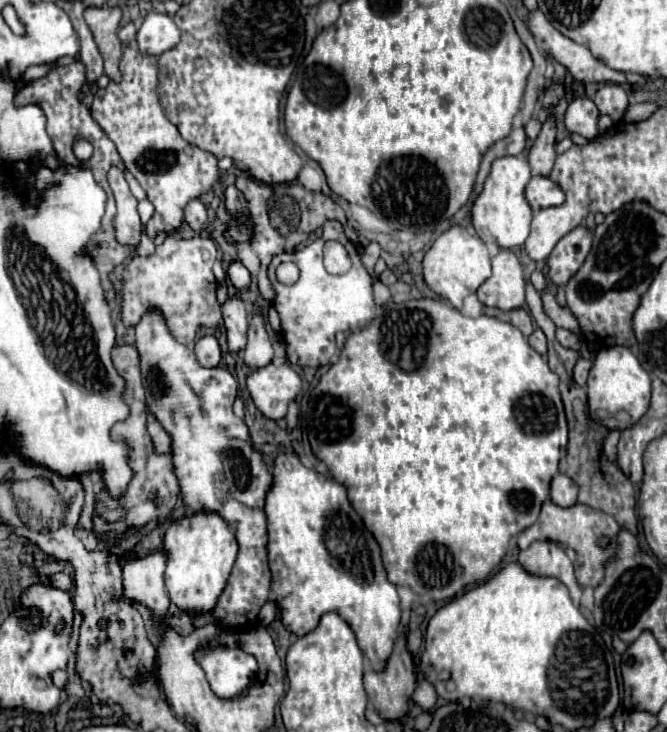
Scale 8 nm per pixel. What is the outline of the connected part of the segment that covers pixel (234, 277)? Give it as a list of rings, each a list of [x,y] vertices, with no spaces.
[[[234,262],[228,268],[228,274],[230,274],[230,280],[236,286],[236,290],[244,290],[250,284],[250,272],[240,262]]]

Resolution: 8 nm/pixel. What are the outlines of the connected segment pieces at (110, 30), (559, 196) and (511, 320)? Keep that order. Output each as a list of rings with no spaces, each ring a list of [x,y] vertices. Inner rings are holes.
[[[90,6],[84,10],[84,20],[88,22],[98,50],[104,58],[104,74],[112,82],[120,82],[122,74],[118,70],[118,62],[122,58],[122,42],[118,38],[118,28],[122,20],[122,10],[108,6]]]
[[[532,178],[526,186],[526,200],[532,210],[542,210],[550,206],[558,206],[564,202],[564,192],[550,178]]]
[[[484,306],[482,312],[484,312],[486,316],[494,316],[494,318],[498,318],[498,320],[504,320],[504,322],[520,328],[520,332],[522,332],[524,336],[530,336],[532,330],[534,330],[534,328],[532,328],[532,318],[528,316],[528,312],[526,312],[524,308],[516,308],[516,310],[504,312],[504,310],[498,310],[498,308],[488,308],[488,306]]]

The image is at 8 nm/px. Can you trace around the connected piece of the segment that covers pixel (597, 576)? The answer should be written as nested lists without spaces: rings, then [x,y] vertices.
[[[546,500],[542,504],[542,510],[540,510],[540,516],[538,516],[536,524],[532,524],[530,528],[526,528],[518,534],[518,546],[520,546],[520,550],[526,550],[532,540],[552,540],[552,542],[562,544],[566,548],[572,564],[574,564],[576,578],[578,578],[580,586],[582,588],[586,588],[586,586],[594,588],[604,578],[604,562],[614,554],[614,544],[608,546],[608,548],[600,548],[596,544],[596,540],[600,536],[616,538],[618,530],[620,530],[618,522],[612,516],[604,514],[602,510],[594,510],[594,508],[584,506],[584,504],[574,504],[570,508],[560,508],[552,500]]]

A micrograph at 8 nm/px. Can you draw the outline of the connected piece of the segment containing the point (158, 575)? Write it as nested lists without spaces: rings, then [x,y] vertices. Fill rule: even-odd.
[[[156,552],[140,560],[130,560],[122,574],[124,594],[148,606],[156,616],[166,616],[170,604],[164,588],[164,566],[164,552]]]

